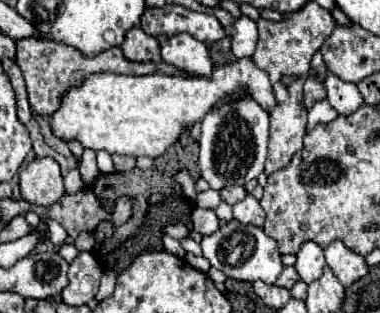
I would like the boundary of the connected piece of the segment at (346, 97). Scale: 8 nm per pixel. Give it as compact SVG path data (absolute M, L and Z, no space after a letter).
M326 71L326 75L324 75L324 87L326 87L328 103L342 115L350 115L360 105L364 105L358 87L354 83L346 83L346 81L338 79L330 71Z

